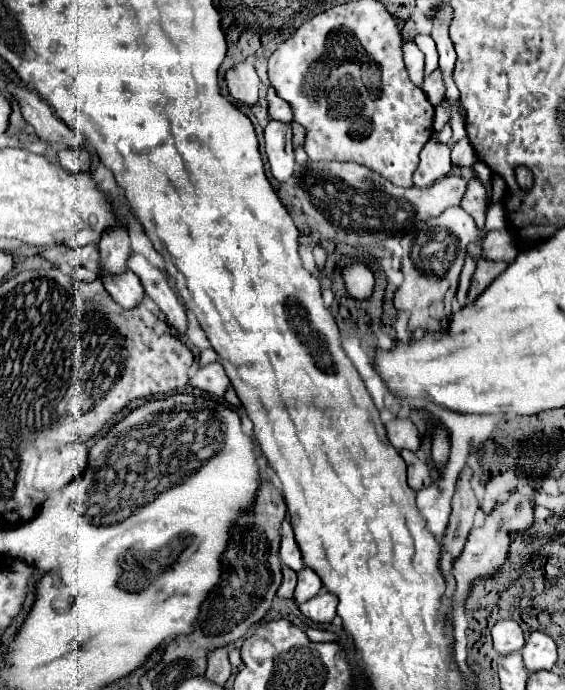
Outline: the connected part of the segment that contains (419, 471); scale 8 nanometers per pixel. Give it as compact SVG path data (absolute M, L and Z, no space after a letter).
M400 451L400 455L404 457L404 461L406 461L406 465L408 465L408 485L410 485L414 491L418 491L418 489L428 487L428 485L434 483L428 465L426 465L424 461L420 461L420 459L416 457L416 453L412 453L412 451Z

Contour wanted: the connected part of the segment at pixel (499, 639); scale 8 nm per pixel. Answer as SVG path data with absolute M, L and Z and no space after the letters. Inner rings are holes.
M498 621L492 627L492 639L494 639L494 651L498 655L510 655L524 647L524 635L516 621Z

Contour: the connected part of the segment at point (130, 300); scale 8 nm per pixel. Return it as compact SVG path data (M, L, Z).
M124 271L124 275L108 275L108 279L102 281L106 291L124 307L124 309L132 309L136 303L142 301L144 297L144 289L140 279L132 273L132 271Z

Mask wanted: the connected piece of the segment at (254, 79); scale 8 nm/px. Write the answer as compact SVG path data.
M242 61L236 67L232 67L226 73L226 83L230 89L230 95L246 105L254 105L258 101L258 89L260 79L250 61Z

